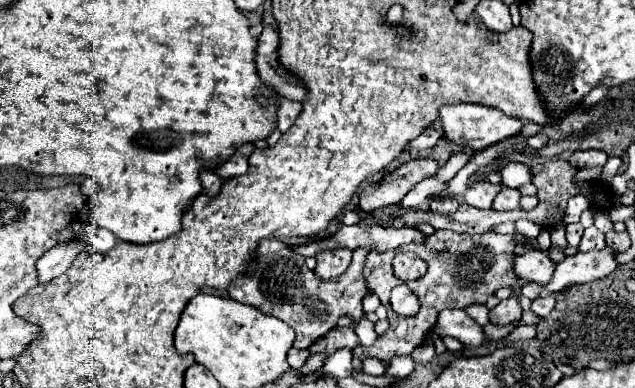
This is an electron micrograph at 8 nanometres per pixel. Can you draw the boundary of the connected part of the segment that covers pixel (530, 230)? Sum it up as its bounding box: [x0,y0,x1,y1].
[516,219,540,239]

